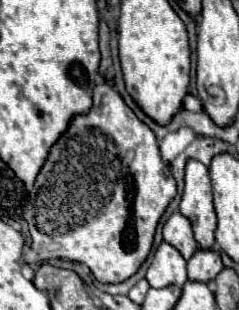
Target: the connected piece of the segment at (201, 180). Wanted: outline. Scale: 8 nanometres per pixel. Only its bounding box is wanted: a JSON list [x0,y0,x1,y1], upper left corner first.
[180,161,218,251]

